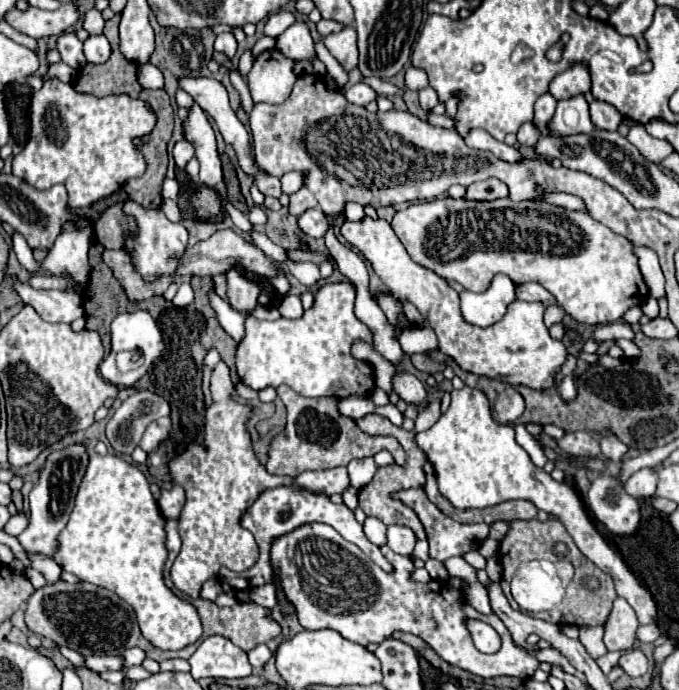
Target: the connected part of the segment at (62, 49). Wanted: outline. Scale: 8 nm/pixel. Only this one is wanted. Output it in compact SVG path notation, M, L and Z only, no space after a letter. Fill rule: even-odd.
M64 32L58 36L58 52L62 54L62 62L72 66L74 70L80 70L80 66L86 64L86 58L82 54L82 42L76 38L74 32Z

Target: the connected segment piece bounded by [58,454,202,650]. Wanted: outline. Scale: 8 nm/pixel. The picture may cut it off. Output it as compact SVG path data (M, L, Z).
M92 454L88 470L82 478L82 484L76 494L76 504L70 514L70 522L62 530L62 552L60 562L70 560L70 572L76 574L80 580L96 584L100 588L112 590L124 602L128 602L138 618L138 626L144 638L160 648L160 650L182 650L188 644L194 644L202 636L202 622L196 608L178 598L166 584L164 584L164 562L168 558L166 548L166 518L160 514L160 508L148 488L146 476L130 462L114 454Z

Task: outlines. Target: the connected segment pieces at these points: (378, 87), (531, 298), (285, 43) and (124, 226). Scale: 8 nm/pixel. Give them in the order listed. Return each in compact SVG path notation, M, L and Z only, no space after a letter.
M364 78L366 84L370 84L376 94L382 94L382 96L392 96L392 94L400 94L400 88L396 88L394 84L382 80L382 78Z
M528 282L528 284L520 286L520 288L516 288L516 296L518 296L518 300L526 300L526 302L540 302L546 308L556 306L556 300L552 298L552 294L548 290L544 290L536 282Z
M294 22L286 32L282 32L278 36L276 50L280 50L290 60L312 60L314 70L322 72L322 68L324 68L324 72L326 72L326 66L320 60L316 60L310 30L302 22Z
M114 204L102 212L98 222L94 224L94 234L96 240L108 248L108 250L118 250L126 246L128 238L134 238L138 232L138 226L132 218L128 218L122 210L124 204Z

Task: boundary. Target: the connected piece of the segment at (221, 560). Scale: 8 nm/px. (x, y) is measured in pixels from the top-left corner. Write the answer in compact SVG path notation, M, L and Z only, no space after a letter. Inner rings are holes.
M220 360L212 370L210 394L212 404L204 414L204 440L186 444L184 460L168 462L172 484L182 486L186 492L186 504L180 514L182 550L174 560L170 576L176 588L192 598L198 598L200 586L206 580L216 578L222 566L240 572L256 562L256 542L252 534L240 526L240 518L244 510L260 496L260 492L282 484L294 484L294 478L272 476L258 462L246 428L254 408L234 400L236 388L224 360Z

